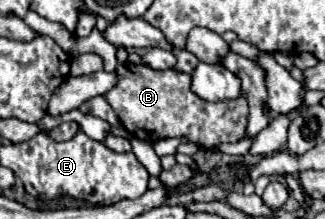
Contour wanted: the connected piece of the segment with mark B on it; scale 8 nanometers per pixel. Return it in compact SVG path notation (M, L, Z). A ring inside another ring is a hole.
M121 64L117 66L119 84L107 92L105 100L117 114L119 122L129 134L145 142L157 142L161 138L187 138L207 152L217 152L219 144L237 142L245 136L247 128L247 100L223 100L207 102L191 90L191 74L169 70L153 70L145 64Z

